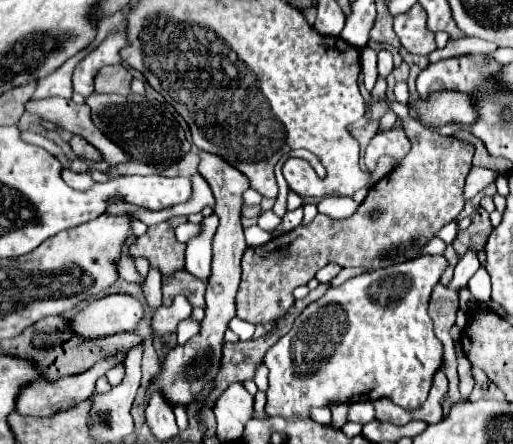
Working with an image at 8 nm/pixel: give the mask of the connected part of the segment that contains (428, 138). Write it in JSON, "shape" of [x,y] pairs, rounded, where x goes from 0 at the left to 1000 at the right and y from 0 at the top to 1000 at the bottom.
{"shape":[[[770,227],[762,243],[784,268],[789,300],[809,309],[793,349],[793,376],[782,367],[735,408],[680,493],[641,493],[637,484],[618,480],[602,507],[583,507],[509,556],[481,556],[470,588],[474,624],[462,660],[466,718],[493,732],[548,718],[575,678],[571,651],[598,642],[598,633],[610,628],[637,592],[661,592],[665,601],[747,606],[809,583],[821,574],[821,561],[899,480],[906,462],[903,421],[922,372],[926,331],[821,286],[797,261],[791,236]]]}

